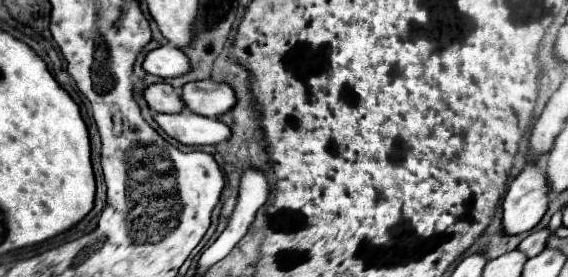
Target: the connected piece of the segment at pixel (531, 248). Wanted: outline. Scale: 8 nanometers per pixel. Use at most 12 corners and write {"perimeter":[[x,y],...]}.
{"perimeter":[[548,227],[534,231],[518,245],[528,257],[546,247]]}

